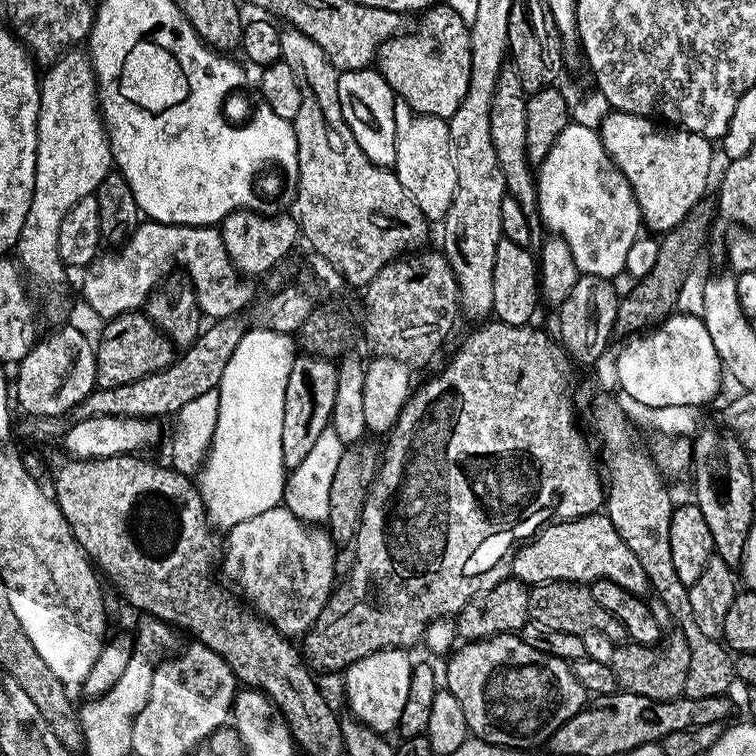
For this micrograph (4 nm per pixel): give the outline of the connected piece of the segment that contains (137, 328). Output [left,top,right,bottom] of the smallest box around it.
[95,311,174,388]

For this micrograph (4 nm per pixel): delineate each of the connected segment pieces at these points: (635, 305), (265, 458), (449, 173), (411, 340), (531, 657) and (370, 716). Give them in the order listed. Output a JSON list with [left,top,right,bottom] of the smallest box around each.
[[615,202,714,333],[198,327,298,530],[394,99,458,221],[364,251,460,370],[446,634,586,750],[344,648,414,733]]

